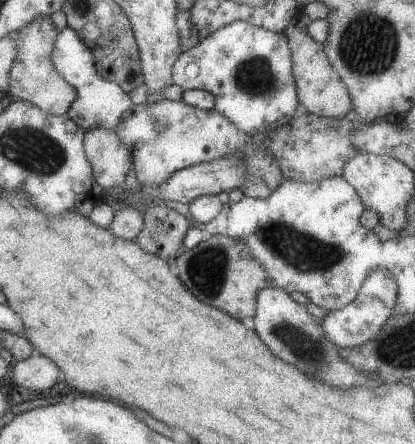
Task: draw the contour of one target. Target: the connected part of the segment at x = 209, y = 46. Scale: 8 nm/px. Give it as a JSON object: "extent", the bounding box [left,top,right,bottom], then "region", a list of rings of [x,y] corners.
{"extent":[173,20,299,138],"region":[[[243,20],[218,29],[193,49],[183,52],[175,65],[173,79],[184,90],[211,92],[215,97],[214,109],[253,138],[262,130],[275,130],[286,124],[299,102],[286,37]]]}

